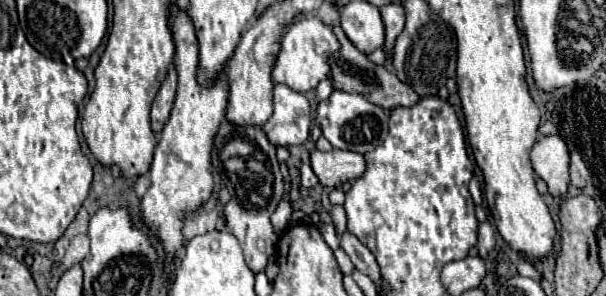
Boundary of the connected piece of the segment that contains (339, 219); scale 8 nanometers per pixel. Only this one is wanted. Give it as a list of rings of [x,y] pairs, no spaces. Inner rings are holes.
[[[334,205],[332,211],[330,211],[330,215],[332,215],[332,221],[334,221],[336,231],[338,233],[344,233],[346,231],[346,213],[344,213],[344,207],[342,205]]]

